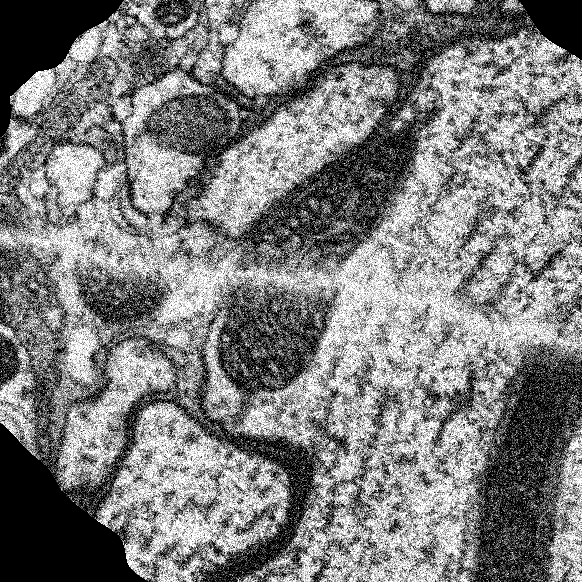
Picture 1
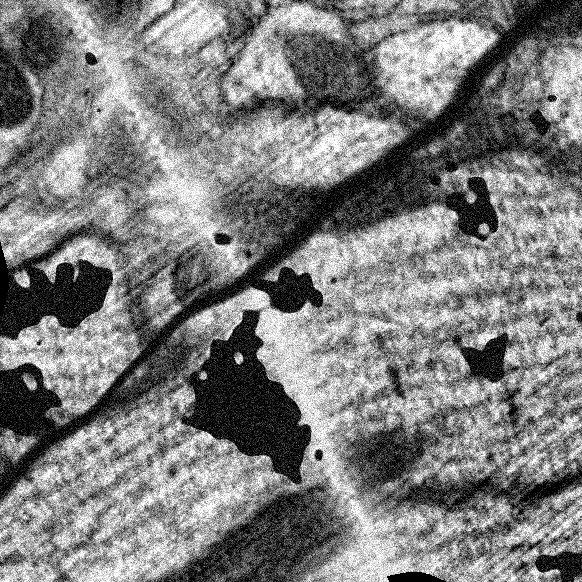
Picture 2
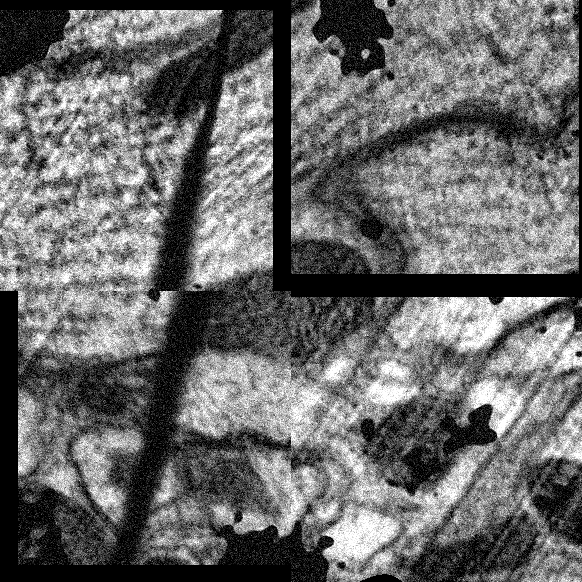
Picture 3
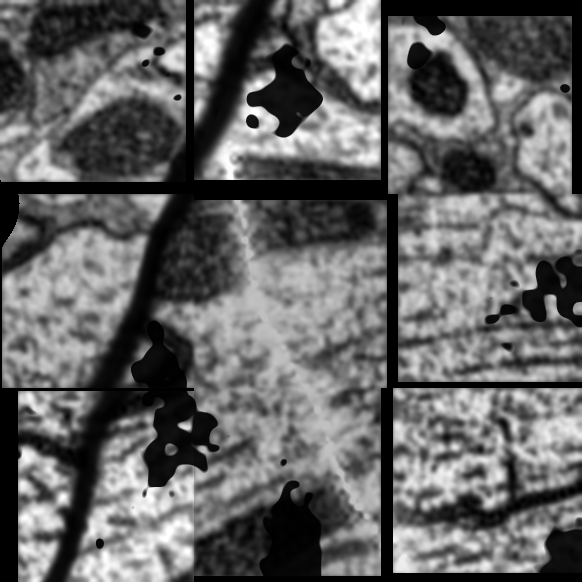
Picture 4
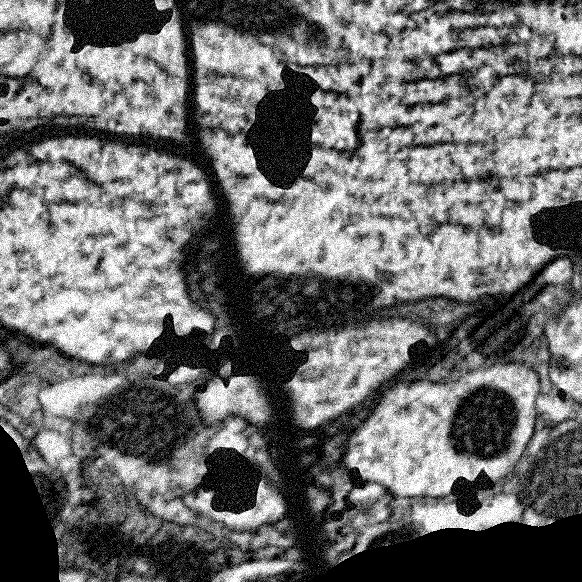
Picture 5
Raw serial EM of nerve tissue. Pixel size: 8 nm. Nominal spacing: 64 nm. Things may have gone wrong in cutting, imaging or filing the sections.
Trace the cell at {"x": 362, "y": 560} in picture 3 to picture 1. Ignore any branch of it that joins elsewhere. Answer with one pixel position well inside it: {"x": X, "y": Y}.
{"x": 71, "y": 169}

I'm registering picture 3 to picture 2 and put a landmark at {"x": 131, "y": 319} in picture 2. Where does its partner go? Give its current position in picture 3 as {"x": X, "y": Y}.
{"x": 411, "y": 239}

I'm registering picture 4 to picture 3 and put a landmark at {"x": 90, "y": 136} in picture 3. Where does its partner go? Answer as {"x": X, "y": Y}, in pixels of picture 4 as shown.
{"x": 445, "y": 430}

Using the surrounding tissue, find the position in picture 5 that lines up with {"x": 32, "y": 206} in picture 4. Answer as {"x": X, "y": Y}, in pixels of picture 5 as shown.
{"x": 53, "y": 383}

